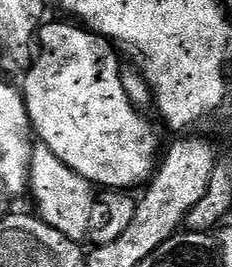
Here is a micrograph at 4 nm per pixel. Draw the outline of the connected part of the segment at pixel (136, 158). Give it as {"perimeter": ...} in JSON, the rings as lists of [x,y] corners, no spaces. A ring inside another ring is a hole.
{"perimeter":[[[47,23],[37,34],[37,52],[31,68],[26,70],[27,82],[21,85],[34,136],[47,145],[65,167],[77,171],[77,175],[90,181],[92,186],[104,185],[102,188],[107,191],[131,191],[134,185],[146,186],[155,176],[157,158],[161,153],[159,137],[154,127],[139,114],[142,112],[131,102],[129,95],[125,95],[122,87],[125,73],[119,69],[120,54],[116,46],[86,27],[70,24]]]}

